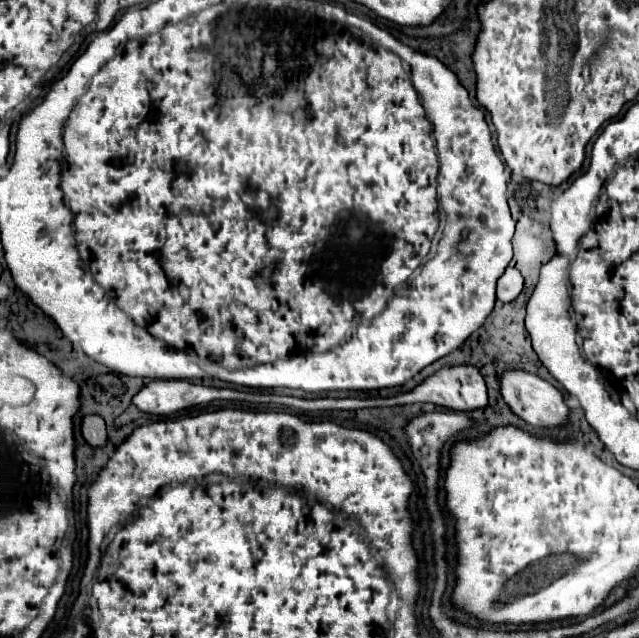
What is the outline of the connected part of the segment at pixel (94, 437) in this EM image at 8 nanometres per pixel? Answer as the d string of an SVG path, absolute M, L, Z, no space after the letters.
M88 414L82 418L82 436L92 446L104 446L106 444L106 426L104 420L98 414Z

